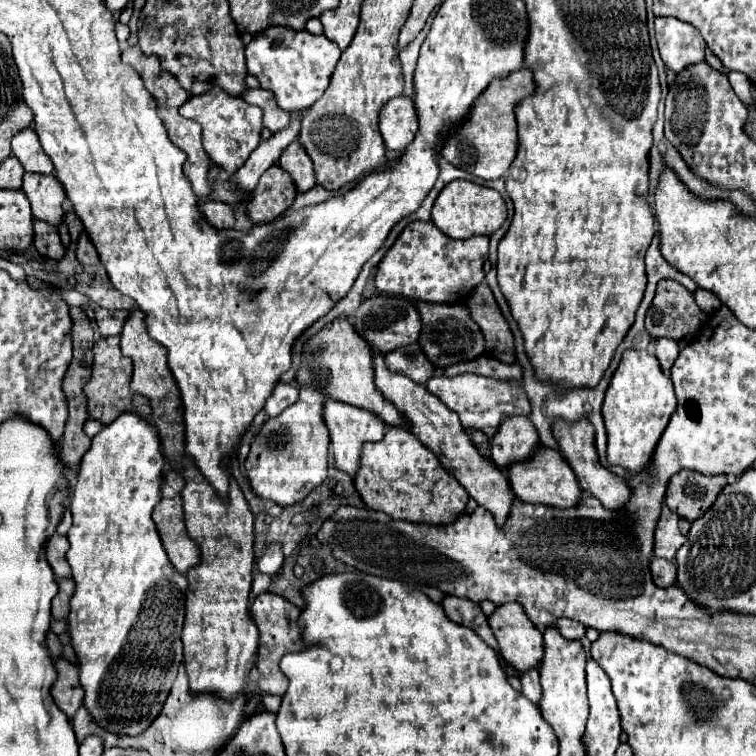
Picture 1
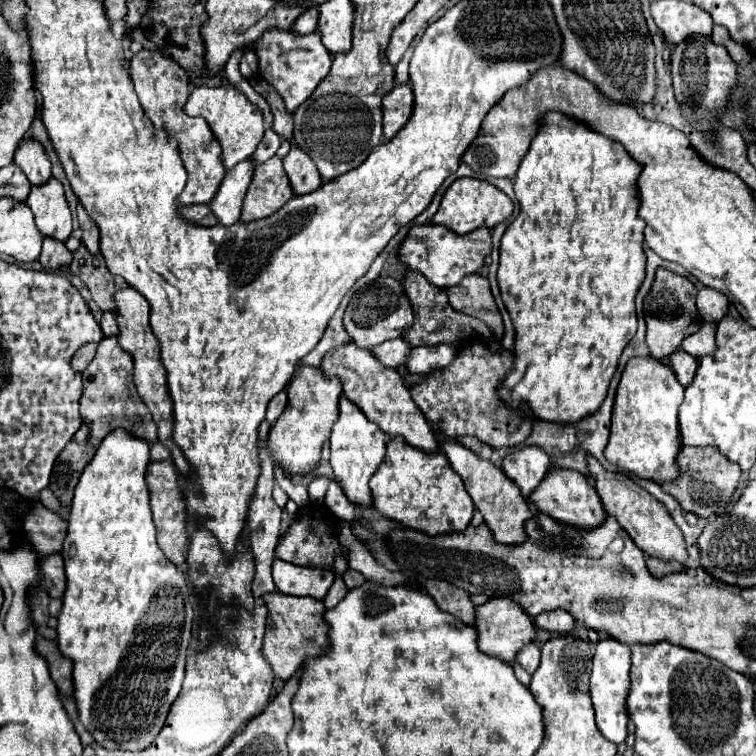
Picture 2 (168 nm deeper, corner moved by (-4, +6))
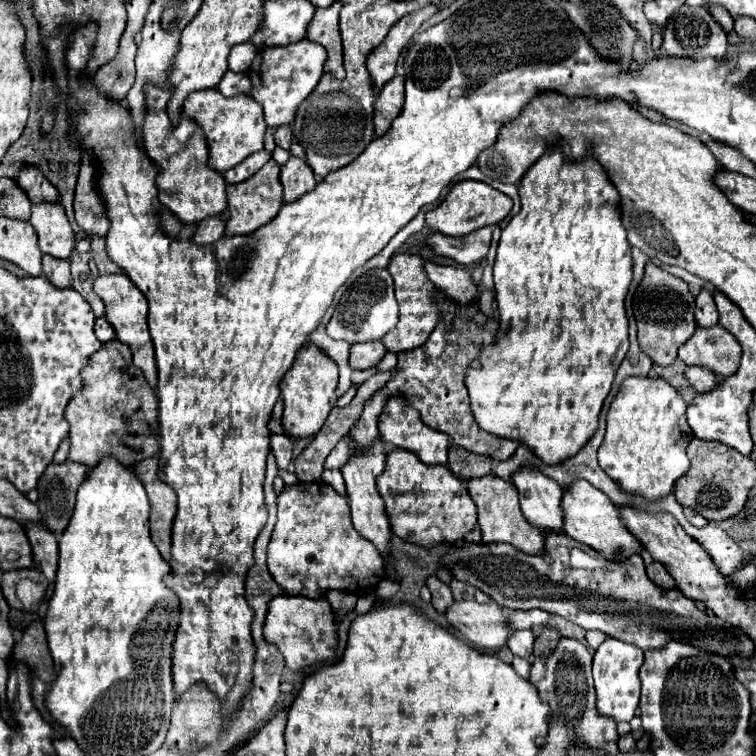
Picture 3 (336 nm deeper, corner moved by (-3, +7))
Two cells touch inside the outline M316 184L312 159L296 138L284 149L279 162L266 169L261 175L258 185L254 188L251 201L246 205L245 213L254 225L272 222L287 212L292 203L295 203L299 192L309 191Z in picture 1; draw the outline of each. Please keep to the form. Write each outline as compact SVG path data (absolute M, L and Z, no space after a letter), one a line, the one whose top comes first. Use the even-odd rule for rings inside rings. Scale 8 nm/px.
M296 138L284 149L278 163L290 173L298 192L309 191L317 184L312 159L302 143L299 143L299 139Z
M274 164L261 175L245 213L254 225L272 222L287 212L298 193L290 173Z

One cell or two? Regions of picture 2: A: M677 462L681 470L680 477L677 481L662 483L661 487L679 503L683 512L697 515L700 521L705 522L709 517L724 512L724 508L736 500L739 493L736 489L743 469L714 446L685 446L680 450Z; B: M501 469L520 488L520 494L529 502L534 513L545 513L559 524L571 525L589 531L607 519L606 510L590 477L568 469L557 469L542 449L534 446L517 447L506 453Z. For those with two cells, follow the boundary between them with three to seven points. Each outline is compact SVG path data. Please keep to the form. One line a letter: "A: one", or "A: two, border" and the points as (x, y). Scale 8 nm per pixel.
A: one
B: two, border (554, 467), (529, 495), (529, 501)

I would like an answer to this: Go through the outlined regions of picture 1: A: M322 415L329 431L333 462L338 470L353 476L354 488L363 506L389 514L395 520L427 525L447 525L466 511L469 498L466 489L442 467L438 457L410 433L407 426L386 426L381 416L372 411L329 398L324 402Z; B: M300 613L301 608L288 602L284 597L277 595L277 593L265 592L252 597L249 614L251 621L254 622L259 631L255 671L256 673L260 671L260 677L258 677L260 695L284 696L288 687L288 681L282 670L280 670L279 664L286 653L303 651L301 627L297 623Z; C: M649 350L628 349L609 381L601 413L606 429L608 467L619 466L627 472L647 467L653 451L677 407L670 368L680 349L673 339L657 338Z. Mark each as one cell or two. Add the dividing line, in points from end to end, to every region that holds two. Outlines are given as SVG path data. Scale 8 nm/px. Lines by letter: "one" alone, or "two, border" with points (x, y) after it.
A: two, border (387, 426), (382, 438), (377, 441), (367, 441), (362, 445), (358, 466), (353, 476)
B: one
C: two, border (650, 349), (657, 358), (659, 366), (669, 374)

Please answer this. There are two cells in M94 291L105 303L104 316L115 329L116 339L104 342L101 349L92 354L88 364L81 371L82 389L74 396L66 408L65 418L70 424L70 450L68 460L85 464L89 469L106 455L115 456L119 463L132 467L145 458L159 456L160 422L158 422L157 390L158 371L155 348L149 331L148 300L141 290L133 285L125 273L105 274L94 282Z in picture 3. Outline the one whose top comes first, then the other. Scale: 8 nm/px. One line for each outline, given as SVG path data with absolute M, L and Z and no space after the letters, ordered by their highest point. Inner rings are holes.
M125 273L100 276L94 282L94 291L105 303L104 316L107 317L107 321L115 329L116 339L129 346L132 353L133 365L136 365L136 368L141 370L147 385L155 392L157 390L158 371L155 361L155 348L148 327L148 300L142 295L141 290L133 285L133 282L129 280Z
M114 339L109 342L104 342L101 345L101 349L95 354L92 354L88 360L88 364L83 367L81 371L82 389L78 395L74 396L72 401L69 401L69 405L66 408L65 418L70 424L70 450L68 454L68 460L74 460L74 462L85 464L89 469L95 467L95 465L106 455L115 456L119 463L124 466L132 467L134 464L138 464L145 458L151 458L153 456L159 456L160 453L160 422L158 422L158 398L156 398L155 392L151 387L147 385L147 381L143 377L141 370L133 365L132 353L129 346L120 342L120 340Z

